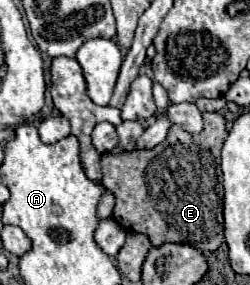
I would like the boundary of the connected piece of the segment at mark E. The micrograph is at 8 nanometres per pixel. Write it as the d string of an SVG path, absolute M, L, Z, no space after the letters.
M204 113L204 129L194 135L172 125L168 137L146 151L130 155L104 153L102 185L116 195L114 219L126 231L144 233L154 247L164 243L184 243L206 253L224 243L224 187L220 169L220 149L226 139L226 121L220 113Z

